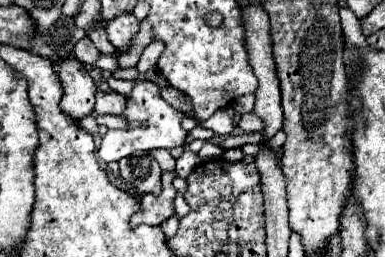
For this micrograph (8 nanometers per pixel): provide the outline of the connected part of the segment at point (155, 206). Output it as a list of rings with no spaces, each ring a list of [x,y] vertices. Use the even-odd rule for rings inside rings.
[[[163,171],[163,193],[161,195],[145,195],[141,199],[141,211],[131,217],[131,225],[161,225],[173,211],[173,199],[177,189],[173,187],[173,179],[177,177],[175,171]]]

